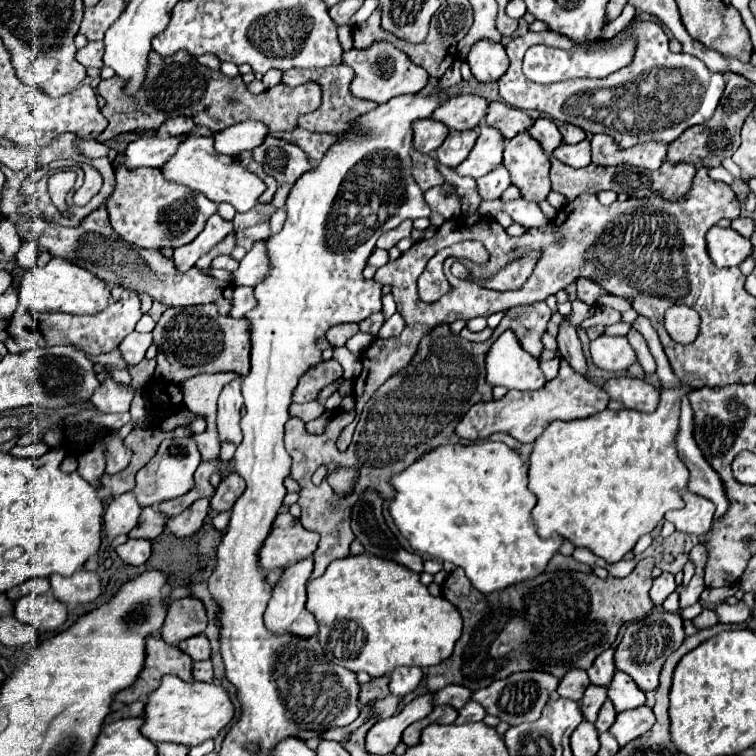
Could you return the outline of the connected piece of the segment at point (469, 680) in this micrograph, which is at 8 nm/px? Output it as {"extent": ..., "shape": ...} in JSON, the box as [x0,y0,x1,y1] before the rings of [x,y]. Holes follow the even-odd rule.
{"extent":[428,558,654,692],"shape":[[[644,558],[624,578],[602,580],[582,572],[544,572],[488,596],[474,590],[464,570],[456,568],[446,576],[442,594],[460,610],[464,632],[454,654],[446,662],[430,666],[428,690],[436,692],[450,684],[476,690],[520,670],[546,670],[558,678],[570,668],[588,670],[594,658],[616,642],[622,624],[644,618],[654,608],[648,596],[652,568],[654,558]],[[526,612],[528,620],[522,616]],[[490,664],[494,664],[492,672],[488,672]]]}

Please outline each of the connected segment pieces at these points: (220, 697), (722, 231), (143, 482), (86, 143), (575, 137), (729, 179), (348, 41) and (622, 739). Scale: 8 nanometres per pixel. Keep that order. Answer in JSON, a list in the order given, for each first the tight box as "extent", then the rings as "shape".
[{"extent":[142,676,234,747],"shape":[[[164,676],[160,688],[150,694],[144,710],[142,734],[152,742],[176,742],[193,747],[216,738],[226,724],[234,718],[234,704],[220,684],[206,682],[184,682],[178,676]]]},{"extent":[706,226,752,268],"shape":[[[714,226],[706,234],[708,254],[718,268],[738,266],[752,254],[752,242],[732,228]]]},{"extent":[134,438,200,506],"shape":[[[174,438],[164,440],[156,452],[156,456],[136,474],[136,488],[134,494],[140,502],[140,506],[158,506],[164,500],[178,498],[184,492],[188,492],[194,484],[192,476],[200,464],[200,452],[196,444],[190,438]]]},{"extent":[78,138,110,158],"shape":[[[78,138],[80,142],[82,142],[82,152],[88,156],[88,158],[94,158],[94,156],[108,156],[108,152],[110,152],[110,148],[106,146],[106,144],[102,144],[102,142],[96,142],[96,140],[82,140],[82,138]]]},{"extent":[560,124,586,144],"shape":[[[560,124],[560,132],[562,132],[566,144],[576,144],[586,138],[586,132],[582,128],[576,128],[574,124]]]},{"extent":[708,166,734,185],"shape":[[[722,166],[716,168],[708,168],[708,175],[716,181],[723,181],[731,185],[734,182],[734,177]]]},{"extent":[338,25,353,51],"shape":[[[349,25],[338,27],[338,40],[344,49],[347,51],[353,47],[352,43],[352,27]]]},{"extent":[610,706,656,746],"shape":[[[640,706],[634,710],[620,712],[616,716],[616,722],[610,726],[610,734],[618,740],[620,746],[624,746],[630,740],[636,740],[636,736],[642,736],[644,732],[648,732],[654,722],[656,718],[654,718],[652,708]]]}]

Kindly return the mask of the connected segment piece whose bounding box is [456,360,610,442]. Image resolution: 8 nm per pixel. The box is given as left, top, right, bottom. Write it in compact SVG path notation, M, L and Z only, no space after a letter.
M562 360L560 374L546 382L540 390L508 390L504 398L480 402L474 404L466 416L460 420L460 426L456 426L456 436L464 440L486 440L494 432L506 432L514 436L520 442L532 442L544 432L544 426L548 426L554 420L576 420L576 418L588 418L598 412L602 412L608 406L608 394L588 382L578 372L572 372L572 366Z

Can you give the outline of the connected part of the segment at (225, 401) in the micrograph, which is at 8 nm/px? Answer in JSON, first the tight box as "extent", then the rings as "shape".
{"extent":[218,384,244,444],"shape":[[[226,384],[220,400],[218,400],[218,432],[220,432],[220,442],[230,440],[234,444],[240,442],[242,432],[240,432],[240,408],[244,404],[244,398],[240,396],[240,384]]]}

